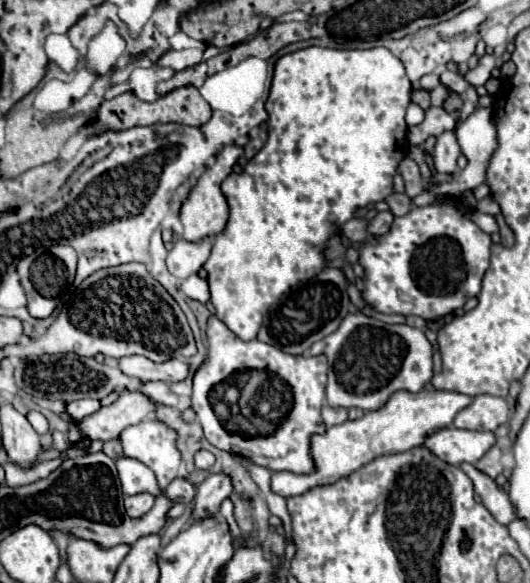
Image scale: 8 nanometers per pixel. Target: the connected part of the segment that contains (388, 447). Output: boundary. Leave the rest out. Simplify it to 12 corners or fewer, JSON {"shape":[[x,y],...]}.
{"shape":[[397,391],[379,411],[313,435],[311,475],[273,473],[283,497],[333,483],[449,427],[473,401]]}

